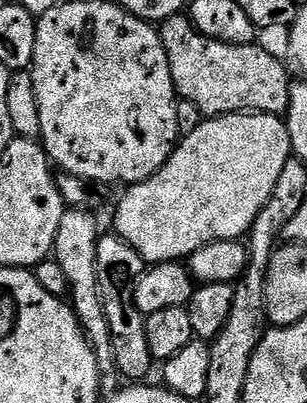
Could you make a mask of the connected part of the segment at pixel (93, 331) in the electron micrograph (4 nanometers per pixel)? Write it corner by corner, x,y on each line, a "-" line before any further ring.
64,210
61,217
61,225
57,225
57,237
55,238
55,250
53,258
57,265
65,273
71,290
69,302
75,315
79,318
79,324
83,327
83,333
95,350
95,356
99,362
100,372
110,372
115,365
113,349
111,348
111,330
109,321
103,312
103,298
99,292
97,281
97,245
101,238
99,223
94,214
89,211

